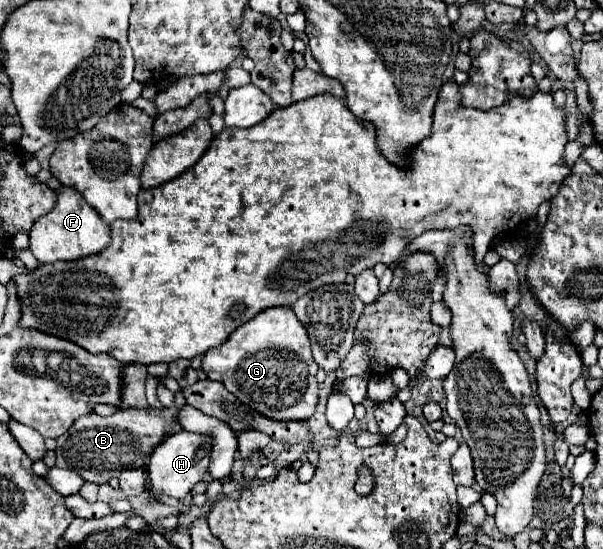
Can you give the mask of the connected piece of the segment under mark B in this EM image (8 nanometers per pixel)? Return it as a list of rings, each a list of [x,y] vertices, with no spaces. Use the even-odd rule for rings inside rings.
[[[176,393],[176,405],[170,409],[118,409],[110,417],[102,417],[96,413],[88,413],[74,421],[74,425],[56,439],[56,467],[72,469],[80,473],[84,481],[106,483],[124,469],[142,467],[144,457],[154,451],[154,447],[164,439],[166,433],[172,431],[176,423],[176,411],[184,405],[184,393]]]

